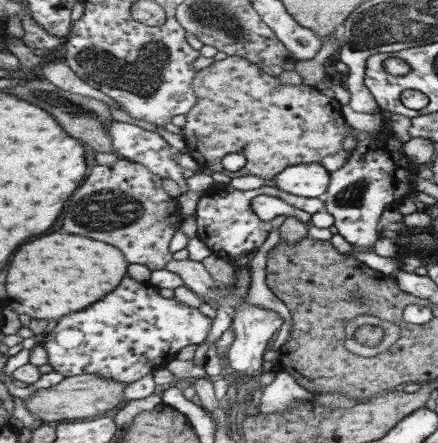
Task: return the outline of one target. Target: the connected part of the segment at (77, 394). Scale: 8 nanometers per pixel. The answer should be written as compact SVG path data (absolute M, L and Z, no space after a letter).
M84 374L79 376L64 377L58 384L49 388L36 389L22 401L27 413L34 419L43 423L61 420L89 419L101 417L105 412L113 409L120 401L126 400L123 396L125 383L108 381L97 375Z

